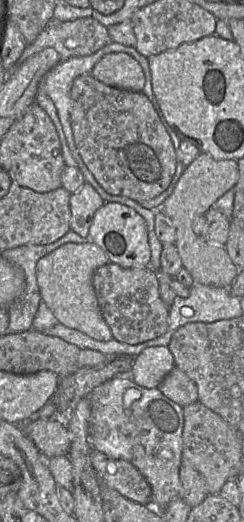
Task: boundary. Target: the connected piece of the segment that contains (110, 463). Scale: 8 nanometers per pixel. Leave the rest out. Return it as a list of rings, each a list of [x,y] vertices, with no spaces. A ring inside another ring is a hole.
[[[91,449],[90,459],[100,483],[138,504],[147,505],[150,502],[151,487],[134,465],[94,449]]]

